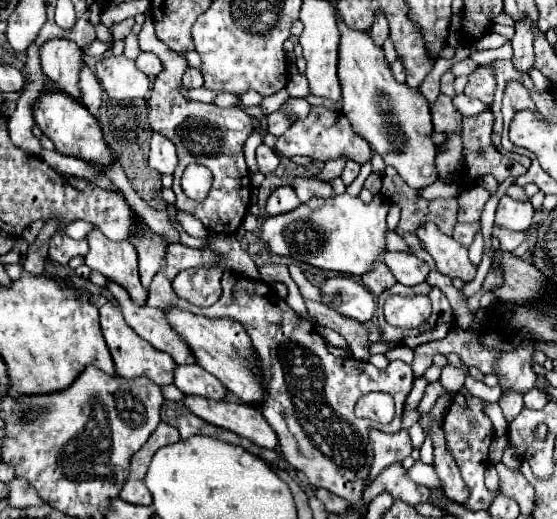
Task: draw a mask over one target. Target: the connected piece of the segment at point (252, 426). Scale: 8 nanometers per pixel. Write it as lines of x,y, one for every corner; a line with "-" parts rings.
184,396
184,406
208,424
236,432
242,438
248,438
260,448
274,448
278,444
276,432
262,418
258,406
248,406
242,402
224,402
208,400
204,396

